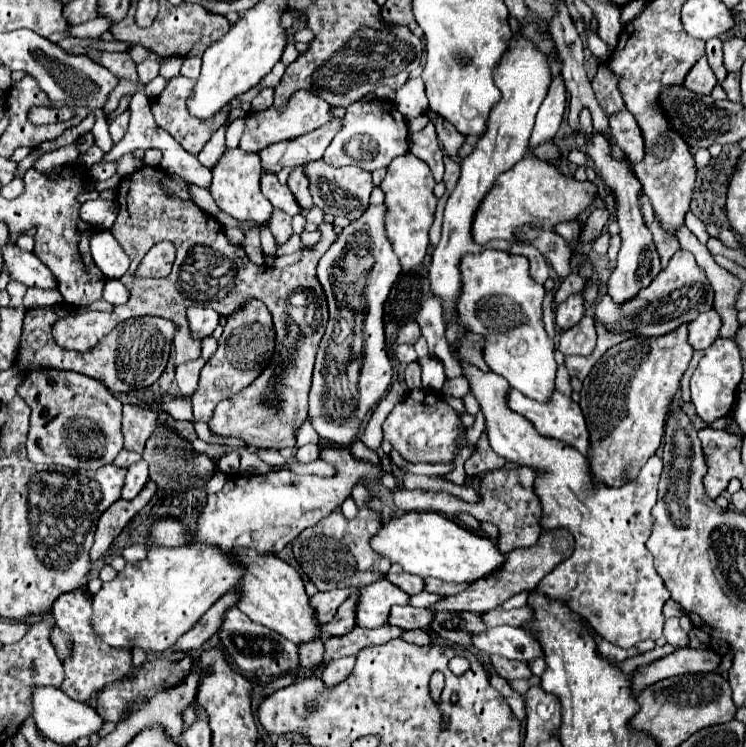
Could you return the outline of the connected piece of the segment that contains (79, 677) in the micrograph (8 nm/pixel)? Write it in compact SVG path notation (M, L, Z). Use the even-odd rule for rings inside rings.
M74 591L74 593L66 593L66 595L58 597L58 601L54 601L52 613L54 613L54 619L56 619L58 627L64 633L72 635L72 639L74 639L72 657L64 663L66 679L62 683L62 691L68 697L86 703L96 689L102 689L108 683L120 681L120 679L124 679L124 677L128 677L132 673L132 655L130 655L128 649L110 649L108 645L100 643L94 637L94 631L90 627L92 603L82 591Z

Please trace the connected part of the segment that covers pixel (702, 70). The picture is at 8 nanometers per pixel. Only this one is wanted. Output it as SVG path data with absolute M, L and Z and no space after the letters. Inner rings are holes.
M702 57L702 59L690 69L690 73L688 73L686 81L684 81L686 89L692 89L694 93L700 93L700 95L710 95L716 83L718 83L718 81L716 81L716 77L714 77L714 73L712 73L712 69L710 69L706 57Z

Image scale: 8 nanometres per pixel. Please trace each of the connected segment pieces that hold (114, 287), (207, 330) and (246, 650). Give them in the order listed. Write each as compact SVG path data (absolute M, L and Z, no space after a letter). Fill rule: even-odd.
M106 279L102 299L108 301L110 305L114 305L114 307L124 305L130 299L130 291L124 287L124 283L120 279Z
M204 307L186 309L186 317L188 317L188 329L192 339L204 339L212 335L220 319L220 315L214 309L204 309Z
M230 607L226 611L216 635L220 637L222 649L234 659L234 663L244 673L258 675L258 677L280 677L280 675L292 673L300 667L298 665L298 647L292 641L286 641L286 637L274 633L272 629L266 629L266 627L250 621L238 607Z

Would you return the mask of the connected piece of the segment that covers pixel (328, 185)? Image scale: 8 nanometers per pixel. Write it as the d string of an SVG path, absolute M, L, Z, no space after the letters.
M322 159L318 161L308 161L304 165L306 177L308 177L308 189L314 199L314 205L320 207L324 213L330 213L332 217L348 217L348 219L358 219L366 209L368 209L368 199L372 191L372 177L370 171L358 169L358 167L340 167L332 169L326 165Z

